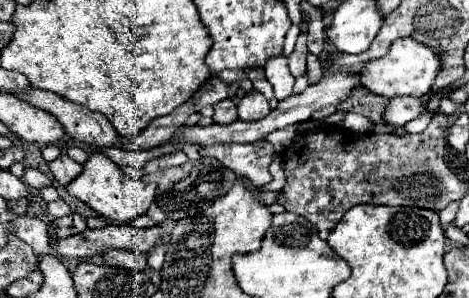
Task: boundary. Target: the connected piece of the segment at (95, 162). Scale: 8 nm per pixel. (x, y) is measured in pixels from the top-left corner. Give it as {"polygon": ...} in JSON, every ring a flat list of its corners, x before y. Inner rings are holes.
{"polygon":[[93,152,89,160,83,164,83,172,75,180,71,180,65,188,71,196,79,198,87,206,91,206,95,212,99,212,103,218,113,220,115,224,131,222,135,216,147,212,147,208,153,204,153,198,155,198,153,182,145,184,141,180,125,176,121,168,101,152]]}

